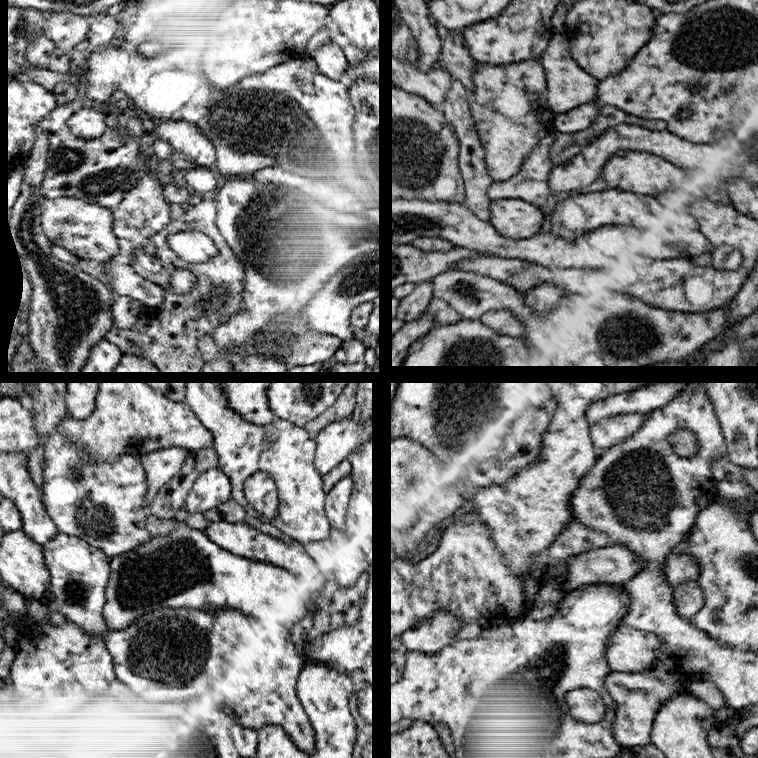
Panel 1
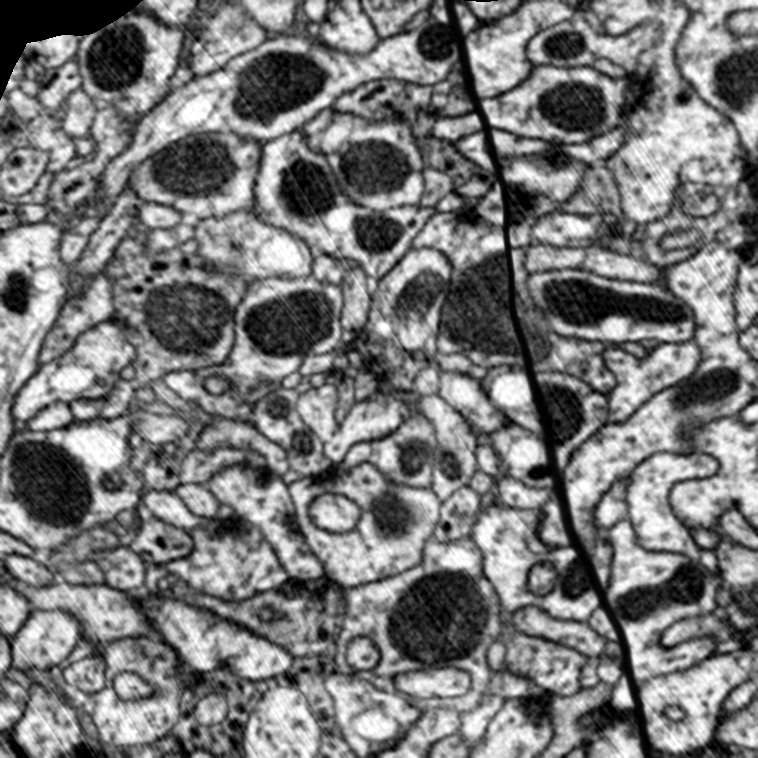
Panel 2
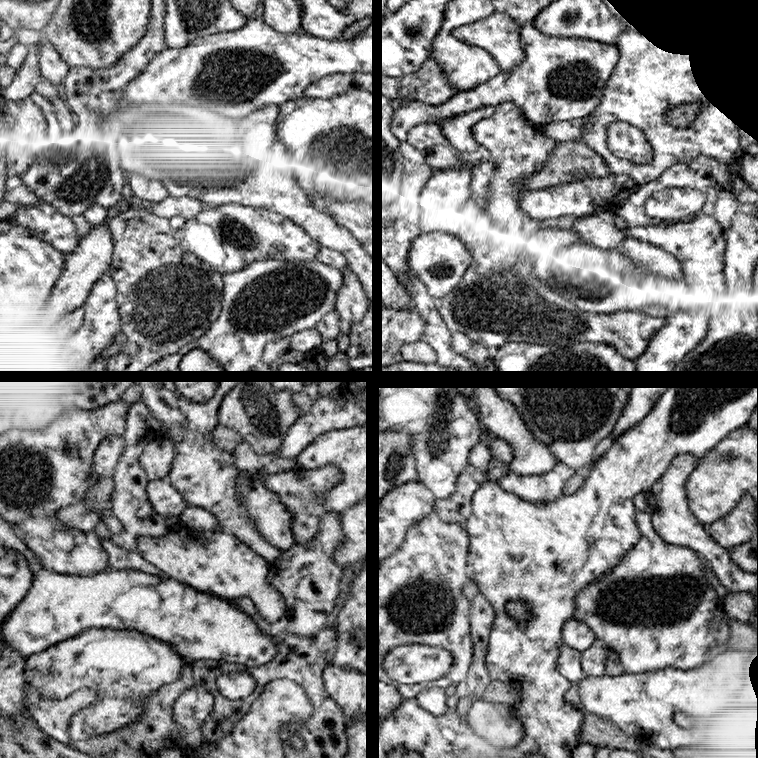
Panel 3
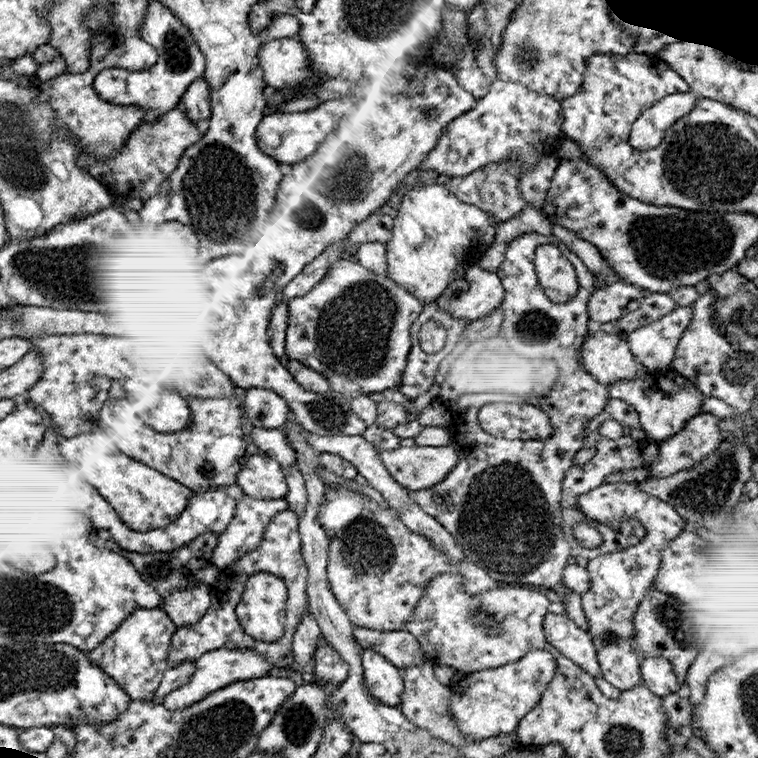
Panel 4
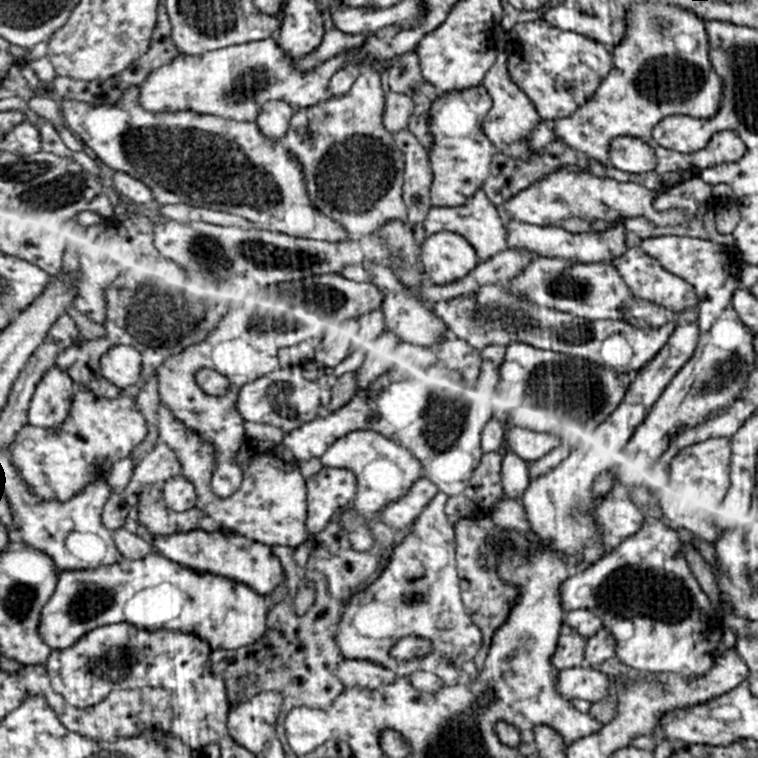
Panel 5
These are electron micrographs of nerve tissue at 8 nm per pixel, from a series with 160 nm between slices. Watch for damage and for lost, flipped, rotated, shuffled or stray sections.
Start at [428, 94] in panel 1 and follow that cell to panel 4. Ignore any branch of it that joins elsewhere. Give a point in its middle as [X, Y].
[401, 648]

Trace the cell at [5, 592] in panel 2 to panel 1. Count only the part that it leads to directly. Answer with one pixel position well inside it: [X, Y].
[11, 473]

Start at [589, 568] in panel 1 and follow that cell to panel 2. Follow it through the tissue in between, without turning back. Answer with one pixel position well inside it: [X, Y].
[651, 589]

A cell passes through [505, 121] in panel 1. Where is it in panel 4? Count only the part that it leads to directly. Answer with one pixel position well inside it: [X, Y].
[278, 553]

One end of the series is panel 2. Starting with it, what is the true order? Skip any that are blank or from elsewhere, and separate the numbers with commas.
2, 3, 5, 1, 4

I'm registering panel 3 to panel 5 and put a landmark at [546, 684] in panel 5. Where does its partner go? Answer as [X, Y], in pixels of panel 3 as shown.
[549, 691]

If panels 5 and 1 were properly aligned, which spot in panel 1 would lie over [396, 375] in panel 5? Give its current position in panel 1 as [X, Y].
[428, 343]

